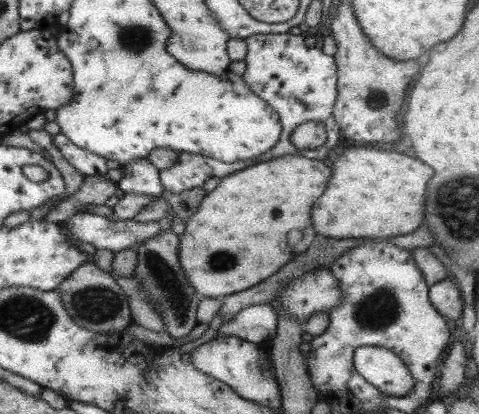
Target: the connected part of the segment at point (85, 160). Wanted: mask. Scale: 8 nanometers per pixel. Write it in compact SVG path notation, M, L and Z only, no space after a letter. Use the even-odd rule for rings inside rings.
M63 133L55 135L53 143L55 147L58 147L62 156L84 176L107 174L107 159L86 149L81 149L69 141L69 138Z

